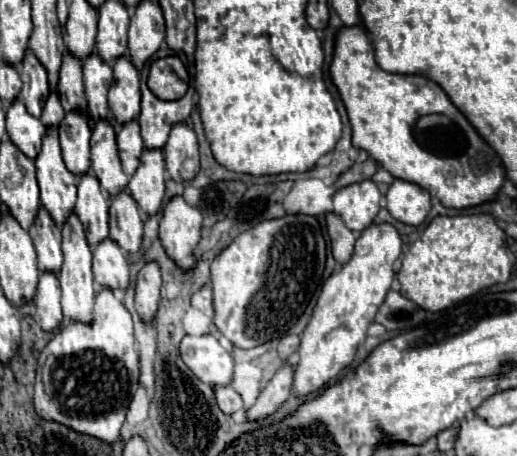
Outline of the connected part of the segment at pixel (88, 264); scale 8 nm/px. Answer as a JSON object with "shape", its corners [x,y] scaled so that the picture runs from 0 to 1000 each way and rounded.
{"shape":[[[147,465],[132,474],[132,482],[120,491],[120,553],[124,553],[124,579],[112,601],[120,623],[120,680],[124,693],[135,702],[155,706],[178,706],[178,667],[182,667],[182,618],[178,618],[178,553],[162,518],[162,500]]]}

